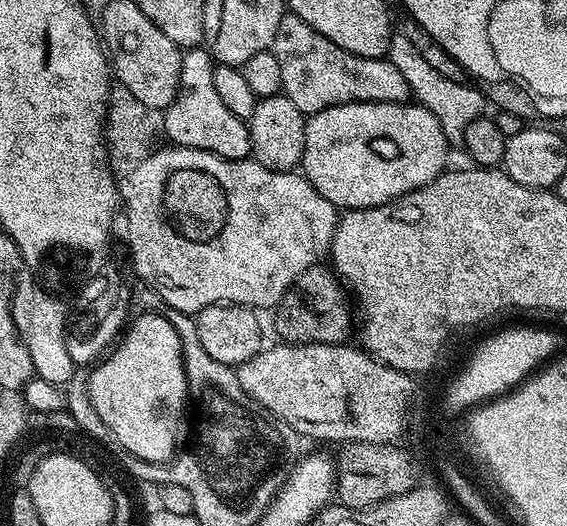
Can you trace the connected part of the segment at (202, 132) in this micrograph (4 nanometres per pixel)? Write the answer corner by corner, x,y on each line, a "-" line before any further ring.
205,46
191,47
183,54
178,96
164,111
165,138
167,135
170,138
167,140
176,147
204,149
225,159
249,159
252,152
247,120
236,117
236,113
229,111
216,93
212,77
215,66
216,60

